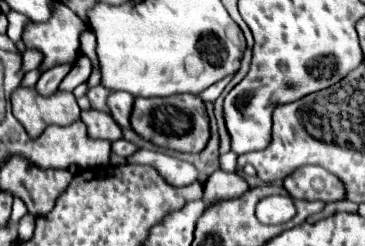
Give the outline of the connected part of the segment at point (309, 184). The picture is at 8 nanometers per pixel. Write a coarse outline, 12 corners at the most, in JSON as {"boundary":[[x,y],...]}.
{"boundary":[[304,166],[284,180],[292,198],[338,202],[344,184],[324,168]]}

